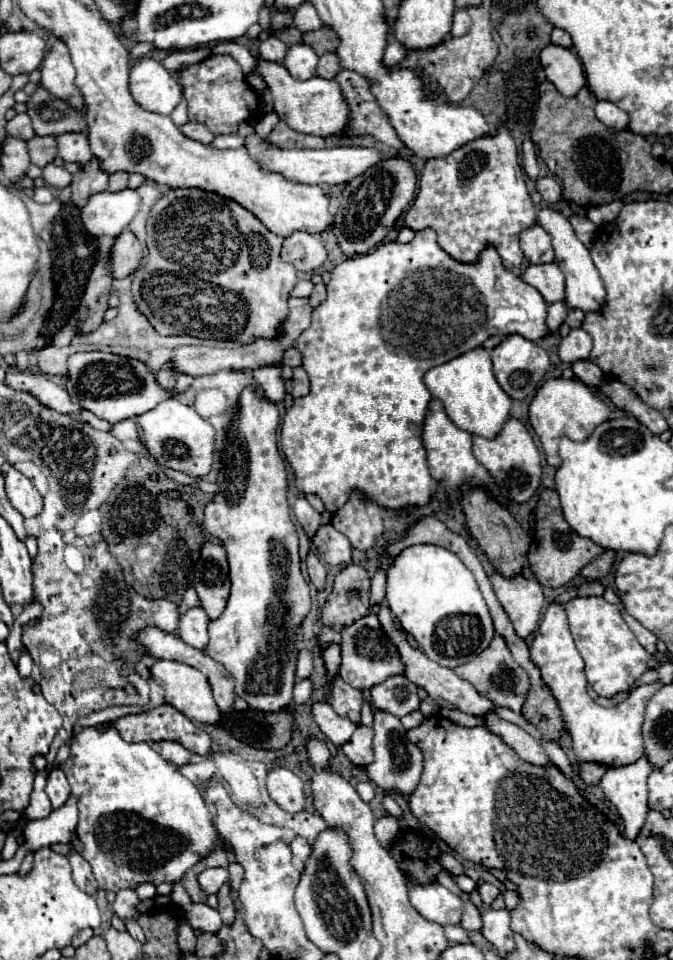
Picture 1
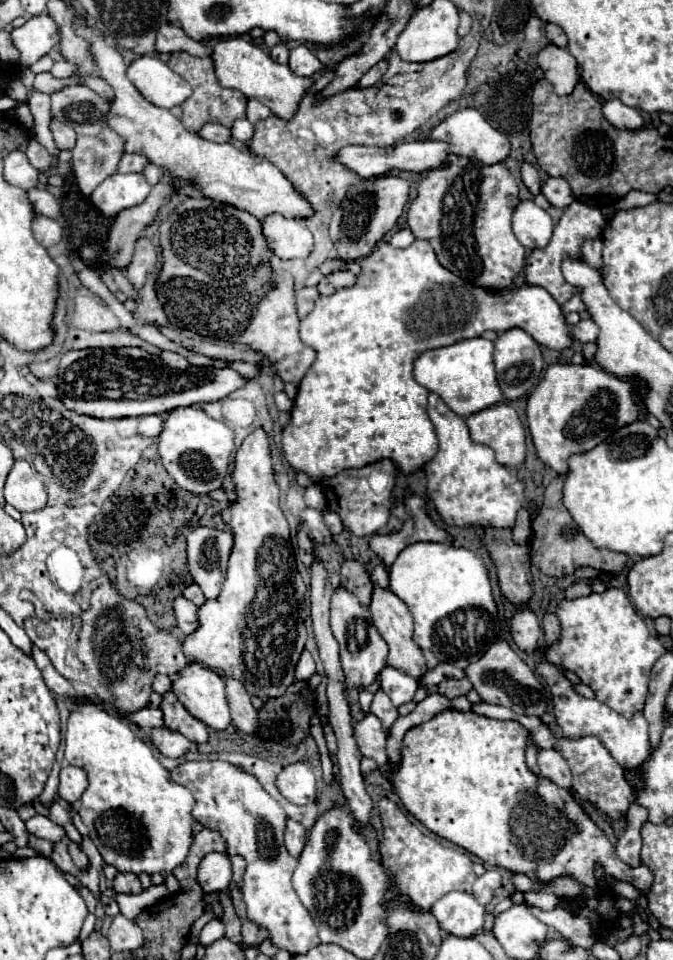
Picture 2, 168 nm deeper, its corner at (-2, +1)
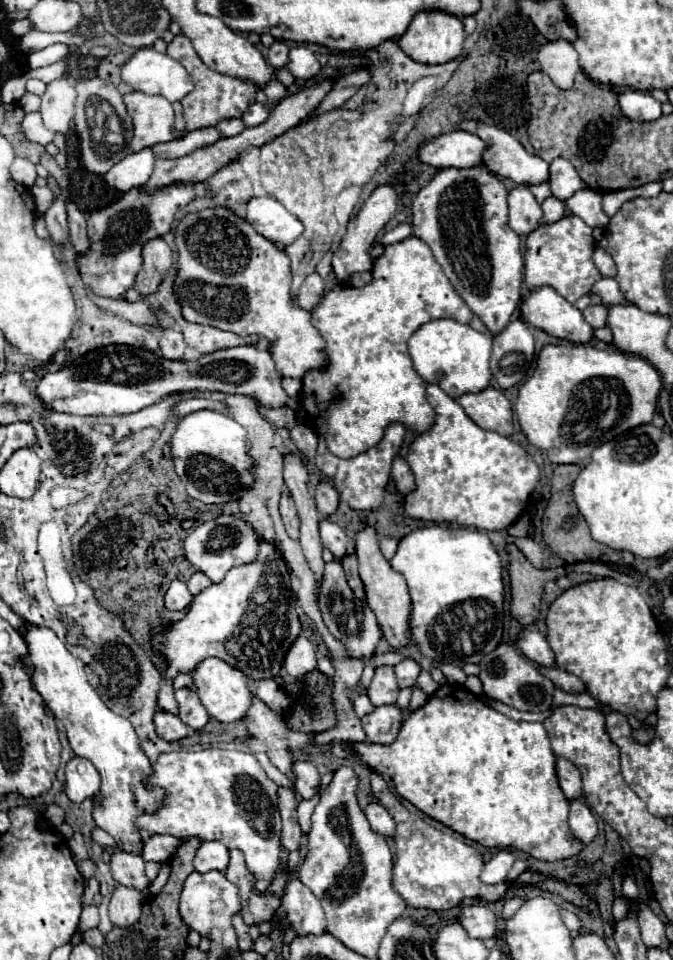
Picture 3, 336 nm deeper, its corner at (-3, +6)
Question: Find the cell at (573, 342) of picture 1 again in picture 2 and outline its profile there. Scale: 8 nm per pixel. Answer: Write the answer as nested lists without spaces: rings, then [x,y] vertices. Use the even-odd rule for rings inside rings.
[[[583,319],[573,327],[573,339],[577,339],[579,343],[593,343],[597,339],[599,327],[591,321],[591,319]]]

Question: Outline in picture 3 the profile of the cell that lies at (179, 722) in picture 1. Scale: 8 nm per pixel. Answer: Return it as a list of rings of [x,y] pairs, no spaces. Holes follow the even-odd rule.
[[[182,688],[182,690],[176,690],[176,700],[180,706],[180,712],[178,712],[180,720],[194,730],[202,730],[208,722],[208,712],[204,710],[198,694],[190,688]]]

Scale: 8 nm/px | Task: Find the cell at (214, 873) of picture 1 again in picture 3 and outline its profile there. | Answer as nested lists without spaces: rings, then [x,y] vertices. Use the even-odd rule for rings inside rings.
[[[200,842],[196,856],[194,856],[194,868],[198,872],[210,872],[218,870],[224,872],[228,868],[228,848],[222,842]]]

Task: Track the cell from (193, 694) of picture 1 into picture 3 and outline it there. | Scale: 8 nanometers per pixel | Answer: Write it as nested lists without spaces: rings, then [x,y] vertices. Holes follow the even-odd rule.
[[[206,658],[202,660],[196,670],[192,672],[192,690],[198,694],[202,706],[208,710],[208,714],[220,722],[234,722],[242,720],[252,704],[252,680],[242,672],[236,670],[234,666],[228,666],[220,658]]]

